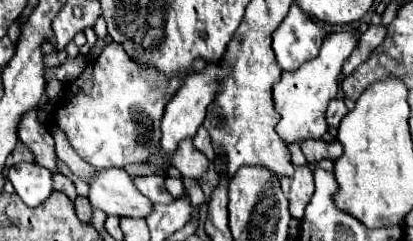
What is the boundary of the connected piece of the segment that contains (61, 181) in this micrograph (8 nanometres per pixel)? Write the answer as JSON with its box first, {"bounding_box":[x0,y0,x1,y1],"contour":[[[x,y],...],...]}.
{"bounding_box":[54,173,76,199],"contour":[[[54,173],[54,189],[56,191],[62,191],[62,193],[66,193],[70,199],[76,199],[76,187],[74,187],[74,183],[66,177],[66,175],[60,175],[60,173]]]}

